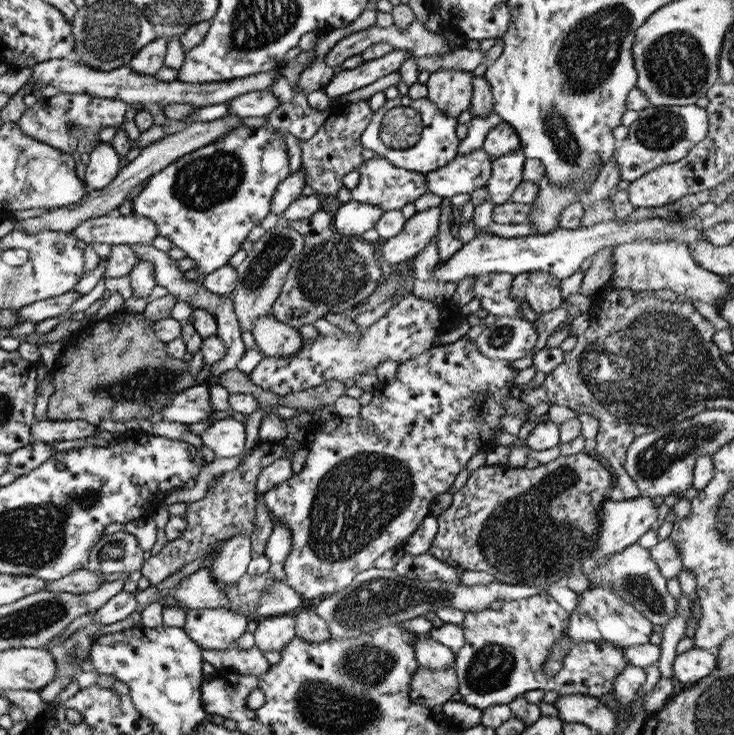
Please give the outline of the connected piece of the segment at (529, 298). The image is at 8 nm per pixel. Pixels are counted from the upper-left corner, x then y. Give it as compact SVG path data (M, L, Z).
M528 272L513 275L509 296L525 301L535 314L557 309L562 303L560 280L546 272Z

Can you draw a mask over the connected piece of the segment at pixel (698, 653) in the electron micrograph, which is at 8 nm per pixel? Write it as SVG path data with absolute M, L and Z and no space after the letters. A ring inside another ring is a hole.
M691 647L681 654L672 655L672 676L684 687L706 677L716 665L715 653Z

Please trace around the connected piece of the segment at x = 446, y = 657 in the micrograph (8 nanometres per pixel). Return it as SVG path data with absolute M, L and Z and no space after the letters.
M420 633L414 640L414 657L419 667L446 669L454 666L454 652L439 644L427 633Z

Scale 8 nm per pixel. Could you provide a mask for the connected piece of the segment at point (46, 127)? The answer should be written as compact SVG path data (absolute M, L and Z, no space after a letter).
M59 92L51 98L42 98L31 108L26 108L16 121L18 127L31 138L51 145L62 153L72 150L83 154L91 152L98 143L97 132L106 126L119 126L124 120L127 104L119 100L90 96L89 94L67 94Z

